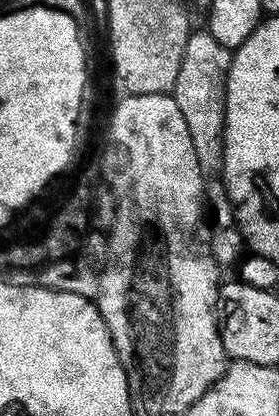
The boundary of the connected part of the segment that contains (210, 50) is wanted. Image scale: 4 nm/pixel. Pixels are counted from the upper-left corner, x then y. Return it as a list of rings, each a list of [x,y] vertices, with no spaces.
[[[210,30],[192,31],[185,42],[185,54],[181,58],[181,70],[177,70],[177,82],[173,93],[177,110],[189,126],[189,138],[193,138],[193,150],[197,154],[208,177],[218,177],[223,163],[223,115],[227,97],[227,75],[231,69],[232,49],[221,46]]]

